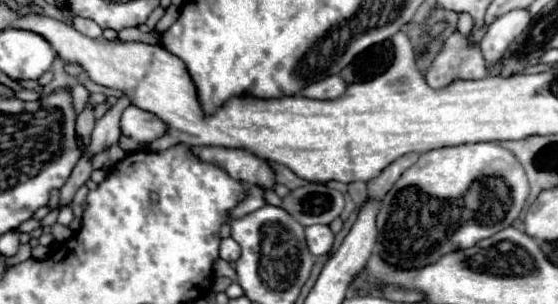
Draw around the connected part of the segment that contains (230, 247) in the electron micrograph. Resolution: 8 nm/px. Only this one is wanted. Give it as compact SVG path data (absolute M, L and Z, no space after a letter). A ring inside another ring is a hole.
M224 238L220 242L220 258L228 260L228 262L236 262L240 258L240 246L238 246L238 242L234 242L232 238Z

